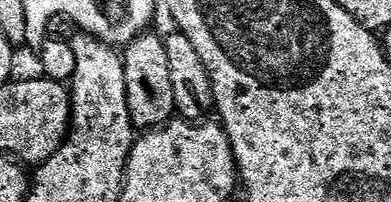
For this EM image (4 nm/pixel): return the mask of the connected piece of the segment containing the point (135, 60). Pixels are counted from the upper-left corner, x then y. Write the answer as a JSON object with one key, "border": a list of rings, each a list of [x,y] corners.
{"border":[[[159,34],[140,35],[124,48],[125,76],[127,77],[127,109],[134,128],[164,127],[177,115],[175,88],[171,86],[171,65],[167,61],[165,40]]]}

